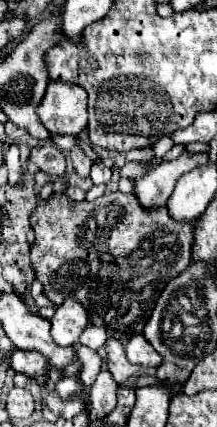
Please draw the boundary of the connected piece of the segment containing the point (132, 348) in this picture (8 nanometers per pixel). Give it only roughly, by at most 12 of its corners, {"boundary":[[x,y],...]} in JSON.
{"boundary":[[134,334],[124,348],[132,364],[158,368],[162,356]]}

